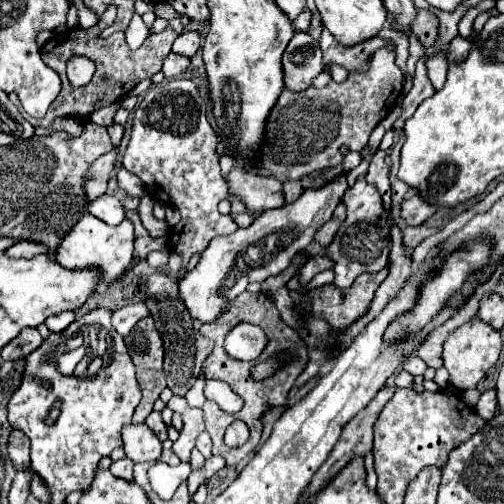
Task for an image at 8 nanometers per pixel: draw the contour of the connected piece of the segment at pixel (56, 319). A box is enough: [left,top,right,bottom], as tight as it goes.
[46,311,74,331]

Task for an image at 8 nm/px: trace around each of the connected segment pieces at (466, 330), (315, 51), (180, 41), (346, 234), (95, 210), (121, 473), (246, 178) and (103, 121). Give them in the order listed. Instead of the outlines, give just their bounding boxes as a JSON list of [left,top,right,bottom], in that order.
[[444,317,502,391],[284,31,322,91],[172,31,200,57],[326,177,390,289],[90,194,126,226],[110,457,134,483],[226,167,286,211],[90,103,119,127]]

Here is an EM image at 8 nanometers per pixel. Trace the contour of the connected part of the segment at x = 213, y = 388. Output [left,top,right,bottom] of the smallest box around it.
[204,379,244,413]

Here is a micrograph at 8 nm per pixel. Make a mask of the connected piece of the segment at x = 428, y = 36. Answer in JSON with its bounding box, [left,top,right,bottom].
[410,9,438,47]

